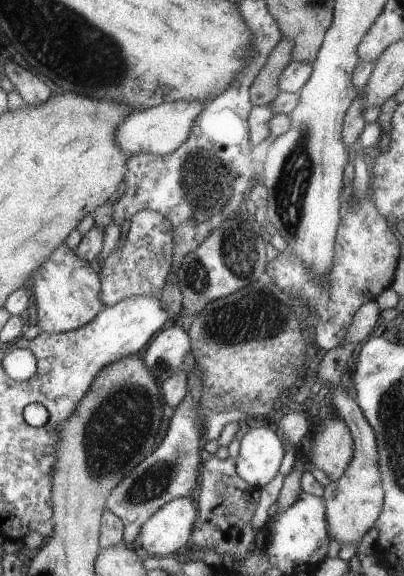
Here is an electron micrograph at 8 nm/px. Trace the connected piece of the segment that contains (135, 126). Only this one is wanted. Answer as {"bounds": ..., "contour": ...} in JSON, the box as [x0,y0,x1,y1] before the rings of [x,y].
{"bounds":[115,100,210,156],"contour":[[[210,100],[167,101],[145,110],[137,110],[137,114],[131,114],[129,118],[125,118],[121,122],[121,130],[117,126],[115,142],[119,144],[125,154],[132,155],[143,152],[161,156],[169,154],[177,146],[183,144],[195,116],[199,114],[199,110],[203,110],[203,106],[207,102]]]}

